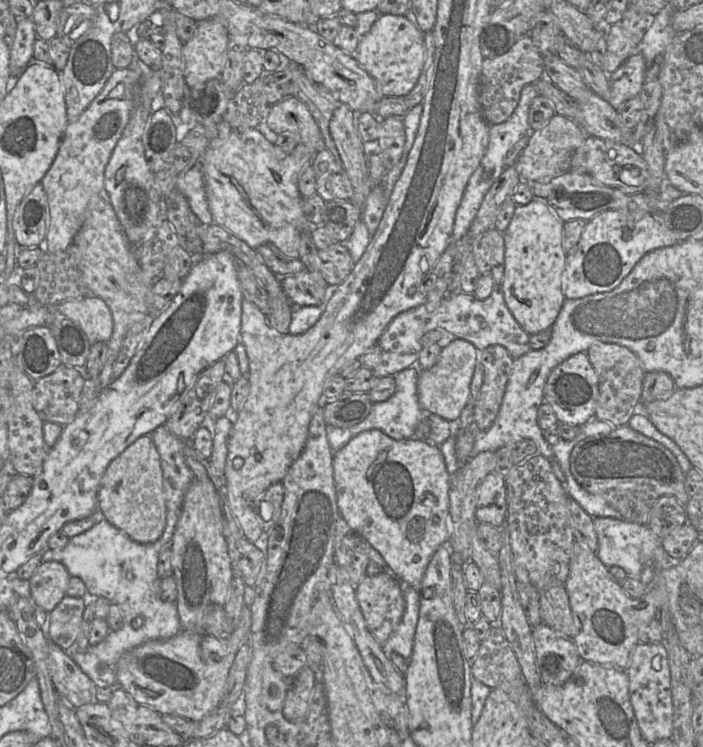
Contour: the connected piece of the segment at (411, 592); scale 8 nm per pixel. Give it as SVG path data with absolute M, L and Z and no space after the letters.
M402 584L402 589L406 604L405 611L395 630L387 641L382 644L382 649L387 655L395 652L409 660L413 651L415 631L419 617L420 594L412 586Z

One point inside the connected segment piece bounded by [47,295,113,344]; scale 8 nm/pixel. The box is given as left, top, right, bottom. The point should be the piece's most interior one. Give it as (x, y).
(92, 314)

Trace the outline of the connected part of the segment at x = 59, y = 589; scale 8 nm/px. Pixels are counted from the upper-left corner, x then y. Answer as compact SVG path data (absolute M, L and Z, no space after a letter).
M57 561L40 563L29 579L30 599L35 607L50 613L65 597L70 579L65 566Z

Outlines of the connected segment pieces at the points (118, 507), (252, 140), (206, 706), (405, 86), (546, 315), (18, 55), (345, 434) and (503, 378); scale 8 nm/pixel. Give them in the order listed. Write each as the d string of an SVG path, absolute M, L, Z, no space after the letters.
M149 435L139 437L110 462L99 484L98 510L137 543L148 544L160 538L166 522L166 505L160 458Z
M258 127L232 130L222 146L209 147L200 161L213 223L227 229L253 249L271 243L287 257L299 258L301 232L311 230L311 225L304 216L303 197L298 190L298 181L302 171L312 164L315 154L300 142L290 154L286 155L276 149Z
M243 605L238 625L226 639L217 639L200 630L184 630L169 639L150 640L121 656L116 667L117 683L134 700L157 711L160 715L172 714L199 723L217 708L225 692L229 669L244 637L251 632L251 606Z
M382 14L379 15L369 32L359 41L355 54L352 54L361 67L374 79L378 91L385 97L397 97L407 95L417 84L425 63L425 43L423 33L403 15Z
M534 197L530 203L516 206L504 232L504 276L500 289L508 309L529 336L550 329L566 299L564 223L546 199Z
M31 18L17 19L15 36L9 44L9 69L12 77L18 77L33 60L33 47L37 38Z
M411 366L394 375L396 382L395 393L387 400L373 403L369 414L358 424L350 427L339 428L326 425L327 440L331 449L336 452L344 447L354 436L371 429L378 429L395 440L413 438L420 420L426 414L420 407L417 382L419 368Z
M491 345L480 352L483 367L483 383L474 406L473 419L476 428L490 428L497 417L509 376L513 358L501 345Z

